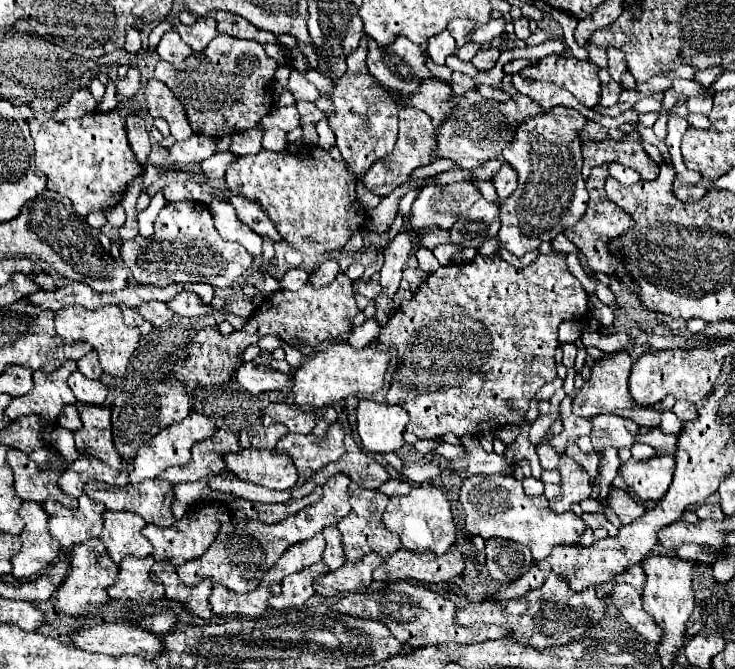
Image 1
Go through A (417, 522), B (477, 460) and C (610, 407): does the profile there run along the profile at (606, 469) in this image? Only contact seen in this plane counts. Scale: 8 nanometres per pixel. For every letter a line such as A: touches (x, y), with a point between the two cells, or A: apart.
A: apart
B: apart
C: apart

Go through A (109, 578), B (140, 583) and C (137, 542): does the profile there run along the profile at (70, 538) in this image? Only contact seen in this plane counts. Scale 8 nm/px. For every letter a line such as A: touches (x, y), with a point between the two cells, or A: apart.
A: touches (81, 543)
B: apart
C: touches (102, 522)

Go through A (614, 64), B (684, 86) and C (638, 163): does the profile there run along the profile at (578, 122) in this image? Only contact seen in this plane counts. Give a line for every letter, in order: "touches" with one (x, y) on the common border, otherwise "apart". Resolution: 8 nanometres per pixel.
A: apart
B: apart
C: touches (582, 156)

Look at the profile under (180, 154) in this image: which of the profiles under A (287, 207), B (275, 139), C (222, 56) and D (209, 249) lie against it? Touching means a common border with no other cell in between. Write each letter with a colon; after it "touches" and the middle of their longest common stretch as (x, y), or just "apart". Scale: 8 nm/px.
A: apart
B: apart
C: touches (205, 136)
D: apart

